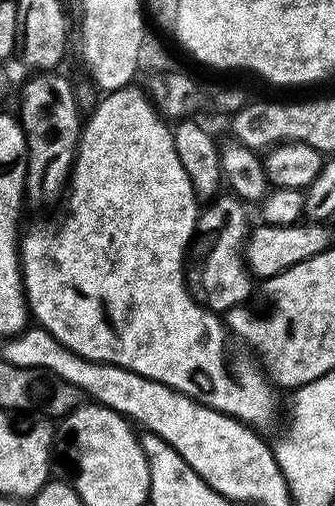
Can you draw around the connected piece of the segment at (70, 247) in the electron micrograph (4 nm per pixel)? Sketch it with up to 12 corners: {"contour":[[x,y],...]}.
{"contour":[[136,85],[21,234],[63,347],[264,429],[277,388],[184,284],[198,198]]}

